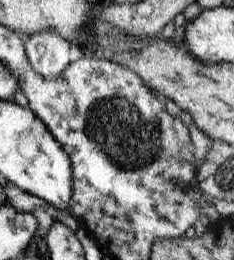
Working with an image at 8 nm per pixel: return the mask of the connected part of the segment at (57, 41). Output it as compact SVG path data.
M53 29L33 33L23 42L26 60L41 77L63 75L69 66L69 43Z

